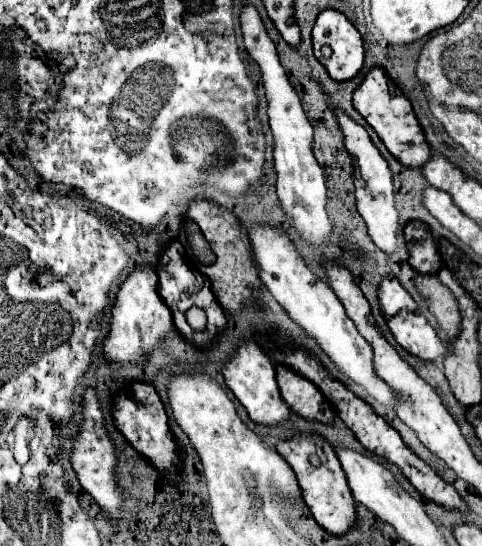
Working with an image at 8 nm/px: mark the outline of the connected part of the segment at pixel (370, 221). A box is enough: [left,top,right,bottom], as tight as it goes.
[334,110,398,254]

